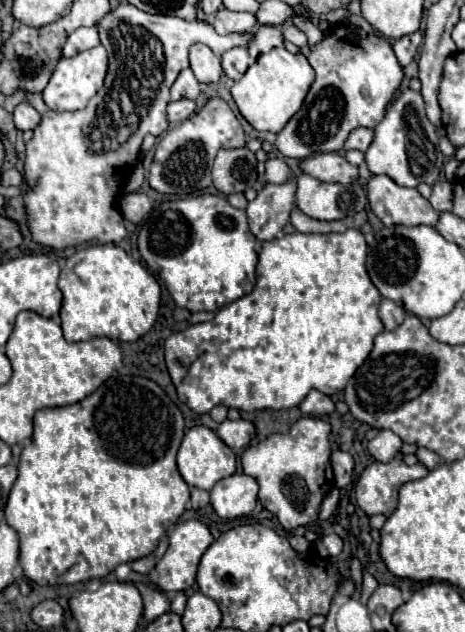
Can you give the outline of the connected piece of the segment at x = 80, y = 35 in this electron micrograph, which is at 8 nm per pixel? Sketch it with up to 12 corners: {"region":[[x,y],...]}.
{"region":[[78,28],[68,36],[64,56],[100,44],[98,28]]}

